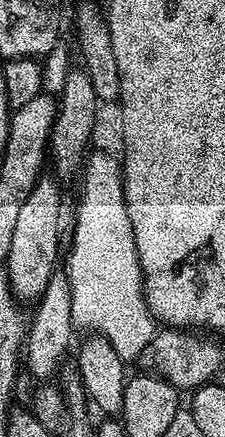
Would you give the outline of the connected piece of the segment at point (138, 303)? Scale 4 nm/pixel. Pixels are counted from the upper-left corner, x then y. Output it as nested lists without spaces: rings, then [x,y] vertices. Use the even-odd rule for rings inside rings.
[[[90,151],[83,168],[85,185],[77,204],[77,225],[69,248],[73,323],[104,336],[125,362],[136,361],[159,331],[145,297],[145,275],[127,212],[123,164],[109,152]]]

